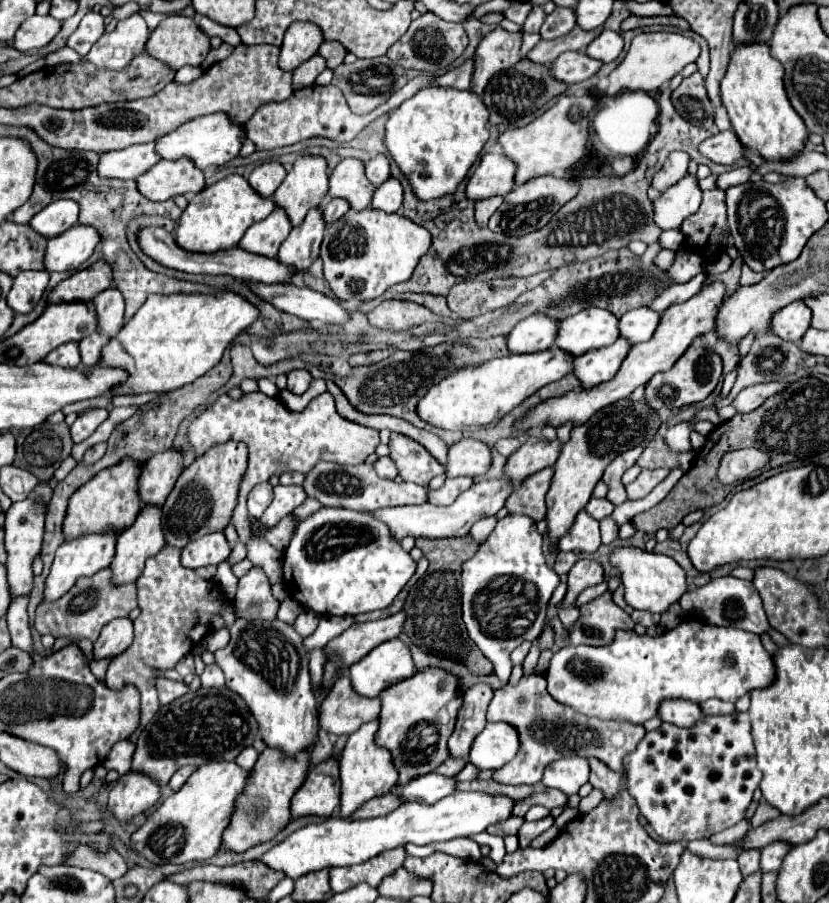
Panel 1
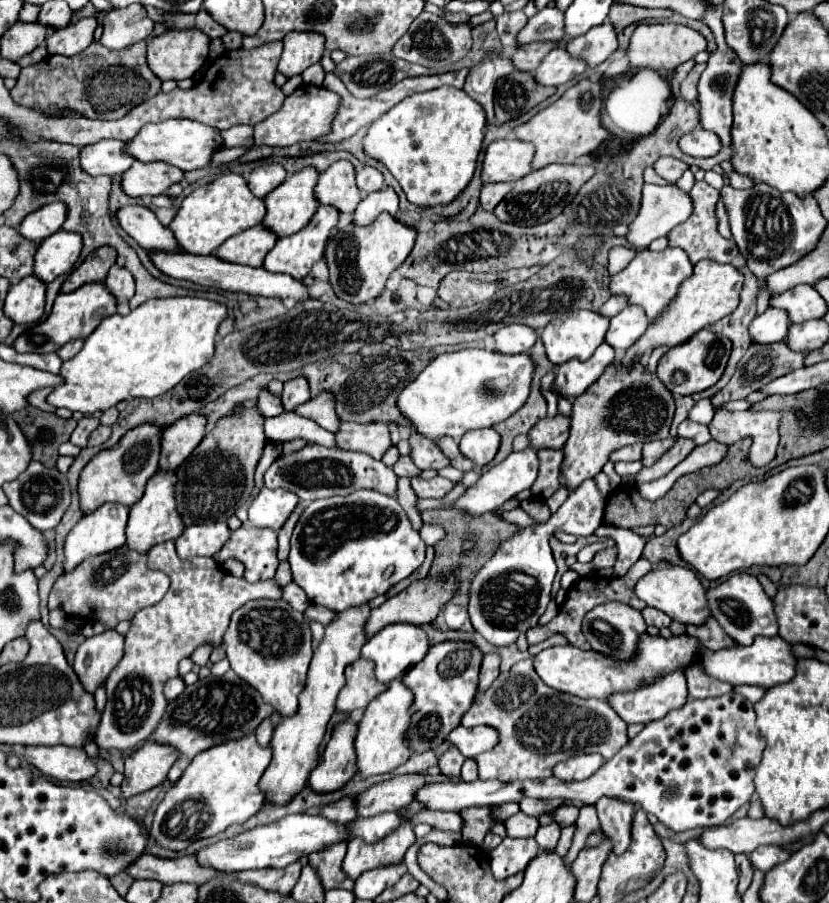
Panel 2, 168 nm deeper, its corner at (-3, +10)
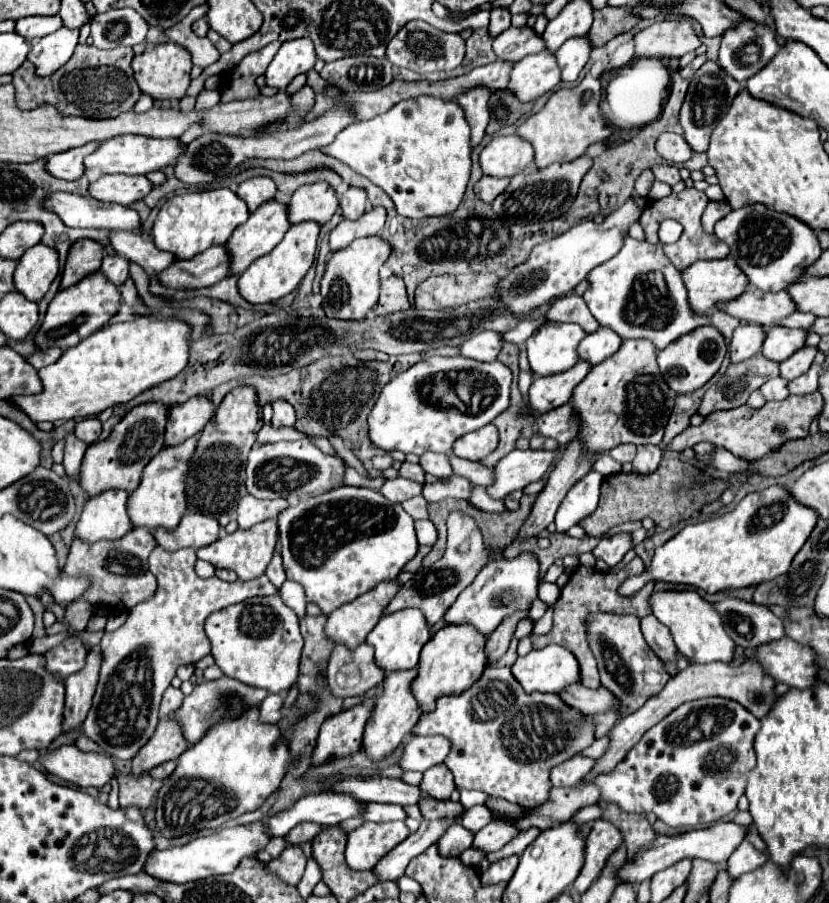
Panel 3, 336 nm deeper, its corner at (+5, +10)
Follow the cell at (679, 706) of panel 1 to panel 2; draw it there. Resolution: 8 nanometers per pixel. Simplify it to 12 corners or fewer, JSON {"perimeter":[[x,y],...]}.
{"perimeter":[[673,672],[609,704],[627,724],[683,708],[685,676]]}

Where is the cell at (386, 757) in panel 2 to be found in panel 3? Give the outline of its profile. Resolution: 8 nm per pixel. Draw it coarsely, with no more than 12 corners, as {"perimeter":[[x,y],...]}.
{"perimeter":[[417,668],[391,672],[367,722],[363,748],[381,760],[423,710],[411,694]]}

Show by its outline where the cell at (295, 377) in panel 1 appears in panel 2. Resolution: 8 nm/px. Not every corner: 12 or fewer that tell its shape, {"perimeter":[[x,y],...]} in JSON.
{"perimeter":[[303,376],[285,382],[285,410],[307,402],[309,382]]}

